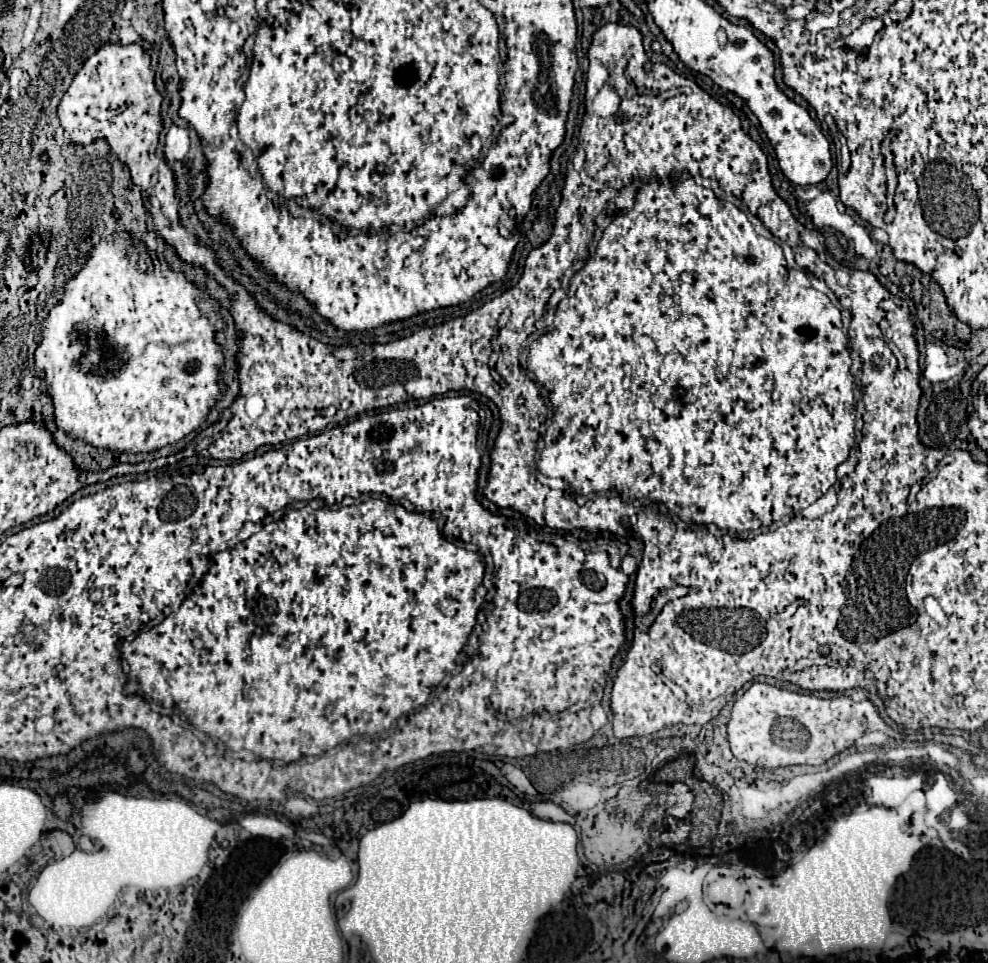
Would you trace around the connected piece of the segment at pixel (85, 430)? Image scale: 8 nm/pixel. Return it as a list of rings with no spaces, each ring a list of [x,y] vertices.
[[[106,238],[106,240],[100,240],[92,248],[90,260],[86,262],[86,266],[72,280],[68,280],[66,294],[64,294],[62,302],[52,308],[48,320],[44,322],[44,340],[38,346],[36,356],[34,356],[34,372],[38,376],[46,378],[48,392],[54,398],[56,424],[64,432],[68,432],[72,438],[82,438],[88,444],[96,446],[96,448],[110,448],[110,450],[116,450],[116,452],[152,452],[152,450],[158,450],[158,448],[162,448],[166,444],[178,442],[186,434],[196,430],[204,422],[204,418],[208,414],[208,408],[220,398],[220,394],[224,390],[224,386],[220,384],[220,374],[218,374],[218,368],[222,364],[222,350],[214,342],[214,332],[216,332],[214,326],[219,326],[222,323],[222,319],[209,296],[196,297],[196,302],[194,302],[194,296],[188,292],[188,288],[186,288],[186,292],[182,292],[182,290],[171,292],[171,285],[163,283],[166,275],[170,276],[171,274],[161,270],[152,275],[140,274],[136,270],[136,266],[132,266],[128,262],[122,244],[112,244],[112,238]]]

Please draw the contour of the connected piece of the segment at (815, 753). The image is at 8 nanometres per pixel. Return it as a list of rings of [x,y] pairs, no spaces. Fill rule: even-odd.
[[[754,682],[742,698],[736,700],[732,718],[728,722],[728,742],[732,754],[738,760],[744,760],[762,768],[784,768],[794,764],[820,766],[832,756],[850,748],[864,732],[884,732],[892,730],[878,716],[870,700],[854,702],[848,696],[838,698],[816,698],[812,694],[780,690],[770,684]],[[804,728],[808,740],[804,742]]]

